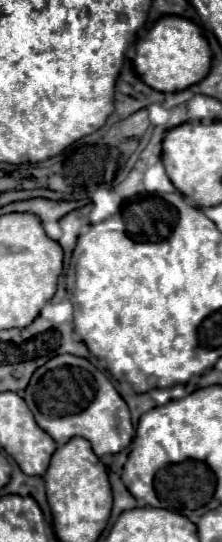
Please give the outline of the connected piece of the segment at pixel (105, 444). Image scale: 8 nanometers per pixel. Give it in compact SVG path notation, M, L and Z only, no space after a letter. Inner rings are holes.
M56 355L36 369L24 391L24 401L36 423L58 445L68 443L72 437L84 437L92 443L94 453L102 457L108 453L120 453L134 437L126 401L116 393L114 385L102 371L98 371L88 359L76 355Z

